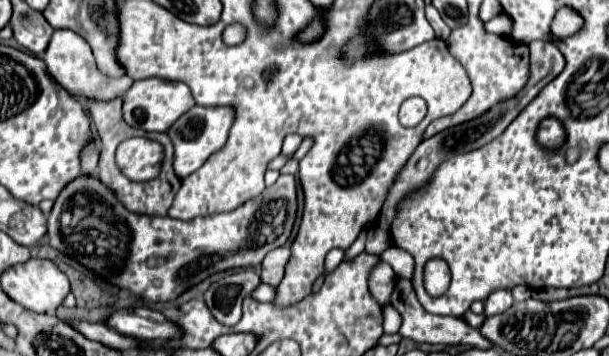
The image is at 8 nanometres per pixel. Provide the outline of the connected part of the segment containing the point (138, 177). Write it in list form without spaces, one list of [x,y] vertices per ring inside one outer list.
[[[143,137],[127,139],[116,150],[116,163],[130,180],[145,182],[159,174],[163,147]]]

